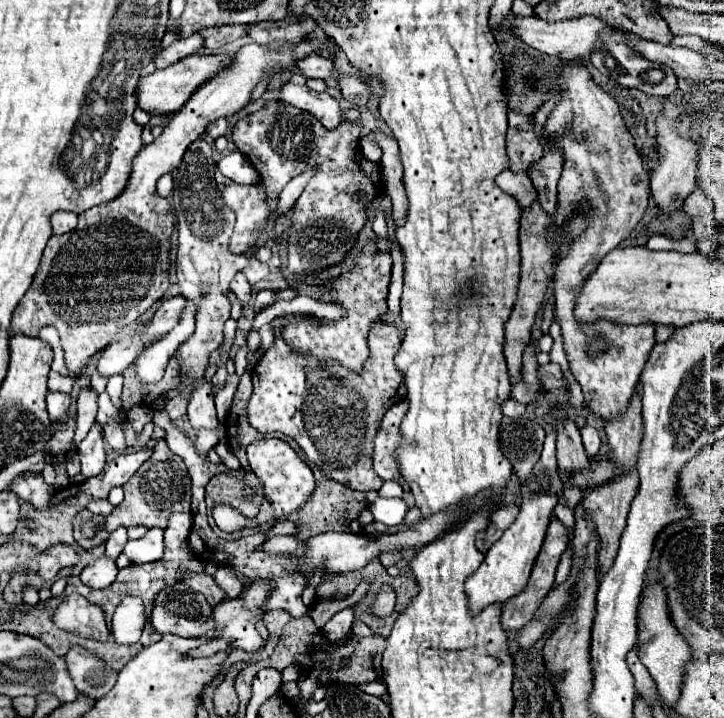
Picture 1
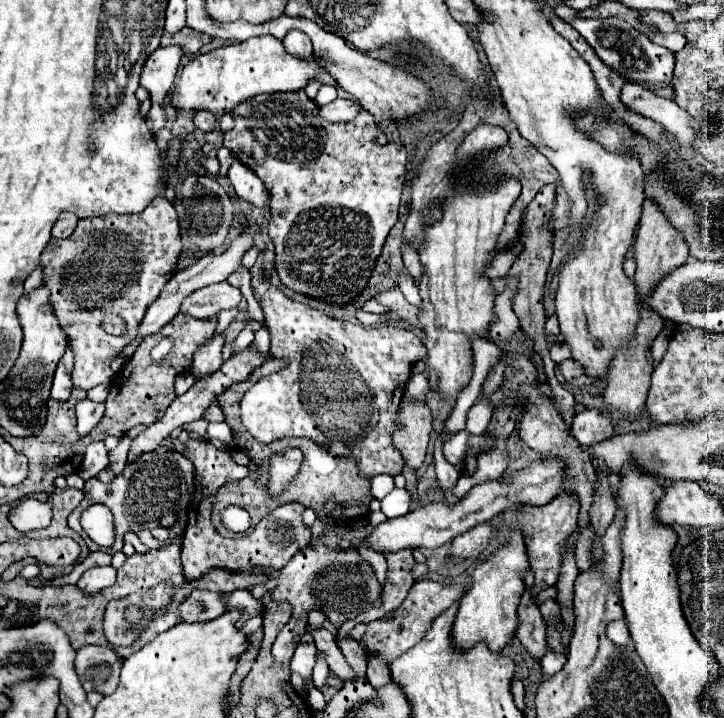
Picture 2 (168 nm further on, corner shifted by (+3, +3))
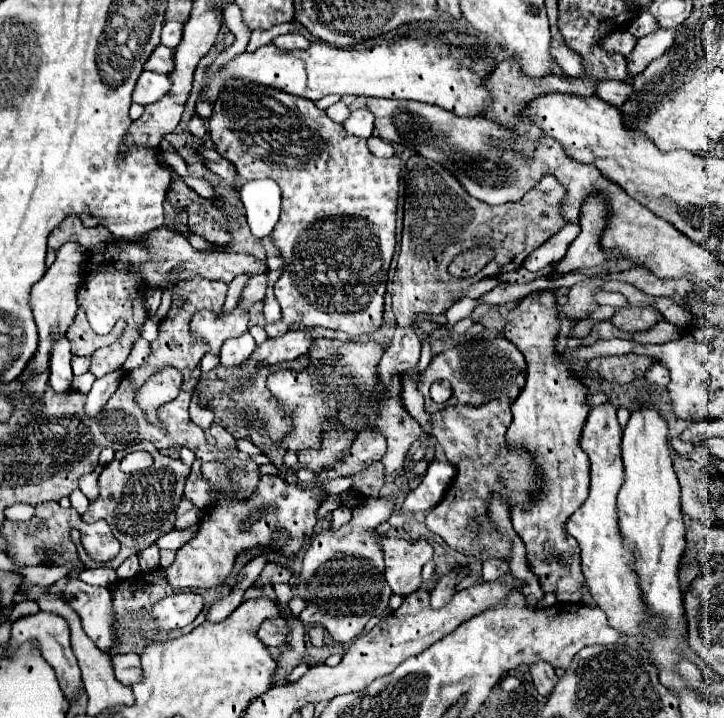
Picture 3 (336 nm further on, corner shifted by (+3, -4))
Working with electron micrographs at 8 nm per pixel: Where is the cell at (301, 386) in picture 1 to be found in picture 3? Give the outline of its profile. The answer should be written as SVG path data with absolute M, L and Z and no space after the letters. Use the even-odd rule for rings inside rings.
M318 337L310 345L310 351L308 351L310 363L306 369L296 371L296 373L294 371L272 373L268 377L268 389L278 399L278 409L290 415L292 419L292 427L278 441L278 447L284 447L288 451L300 451L300 449L310 449L312 445L320 445L320 437L324 433L322 423L330 423L334 429L338 425L344 425L344 429L378 429L388 441L386 455L380 459L384 465L384 473L392 475L400 471L404 467L404 459L406 459L410 445L422 435L422 429L408 415L408 411L404 411L400 403L400 385L402 385L400 375L392 375L388 389L382 387L382 379L378 375L378 363L380 363L382 353L384 353L384 347L376 341L362 343L362 341L338 341L338 339Z

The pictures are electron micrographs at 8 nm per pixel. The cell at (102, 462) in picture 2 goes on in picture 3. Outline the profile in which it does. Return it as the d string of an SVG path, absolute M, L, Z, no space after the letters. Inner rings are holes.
M86 475L86 479L79 481L78 487L89 501L93 501L94 497L99 495L99 489L96 487L96 475Z

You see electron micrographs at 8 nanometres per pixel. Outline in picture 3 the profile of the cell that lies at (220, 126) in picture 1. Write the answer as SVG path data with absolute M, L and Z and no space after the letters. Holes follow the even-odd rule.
M198 115L196 117L192 117L190 119L190 123L188 123L188 131L194 135L194 137L204 137L206 135L206 123L204 123L204 119L200 119Z

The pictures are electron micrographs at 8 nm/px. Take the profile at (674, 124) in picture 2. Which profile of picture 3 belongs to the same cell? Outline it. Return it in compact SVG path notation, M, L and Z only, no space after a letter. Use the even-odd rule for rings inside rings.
M602 81L596 89L596 95L610 105L622 107L628 97L632 97L632 85L628 81Z

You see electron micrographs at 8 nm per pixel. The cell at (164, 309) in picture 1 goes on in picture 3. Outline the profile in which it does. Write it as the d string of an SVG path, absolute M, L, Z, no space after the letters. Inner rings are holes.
M260 273L260 275L250 275L246 287L242 289L242 295L240 295L240 303L256 303L256 301L262 301L266 297L266 273Z

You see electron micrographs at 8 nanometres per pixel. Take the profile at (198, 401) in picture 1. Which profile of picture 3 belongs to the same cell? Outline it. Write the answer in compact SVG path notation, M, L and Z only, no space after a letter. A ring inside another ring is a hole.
M200 311L190 321L190 333L208 345L210 353L220 353L226 339L248 331L248 313L232 311L230 315L214 315L212 311Z

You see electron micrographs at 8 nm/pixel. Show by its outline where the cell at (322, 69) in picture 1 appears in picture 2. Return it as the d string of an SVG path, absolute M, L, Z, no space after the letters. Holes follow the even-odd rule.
M290 30L284 36L282 44L284 44L284 48L290 54L296 54L300 58L308 58L312 54L312 42L310 42L310 38L304 32L300 32L300 30Z

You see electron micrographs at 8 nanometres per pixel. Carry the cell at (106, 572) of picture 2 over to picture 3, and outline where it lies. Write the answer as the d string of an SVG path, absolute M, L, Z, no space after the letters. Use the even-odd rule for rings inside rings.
M68 579L68 585L62 593L68 603L76 603L76 613L82 619L86 635L96 643L98 649L108 651L114 639L112 633L112 595L106 587L94 587L80 579Z

